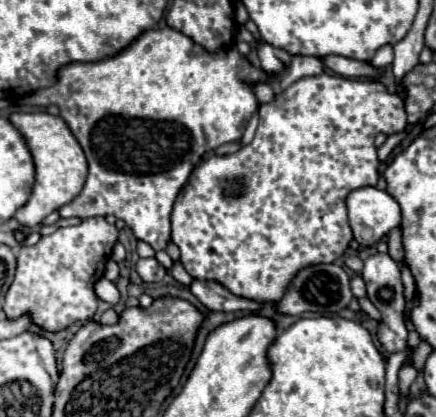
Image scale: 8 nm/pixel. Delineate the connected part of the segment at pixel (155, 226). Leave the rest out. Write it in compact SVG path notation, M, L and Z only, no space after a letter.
M169 26L145 30L115 56L63 66L55 86L41 88L23 100L23 104L31 106L57 104L61 108L61 118L81 144L89 162L87 182L73 202L59 208L61 218L79 216L85 220L111 214L121 218L135 238L151 244L153 250L163 250L171 240L169 216L173 202L191 170L211 148L215 150L217 146L235 142L243 136L247 122L257 112L253 86L271 80L273 76L241 56L235 44L207 52L189 36Z

